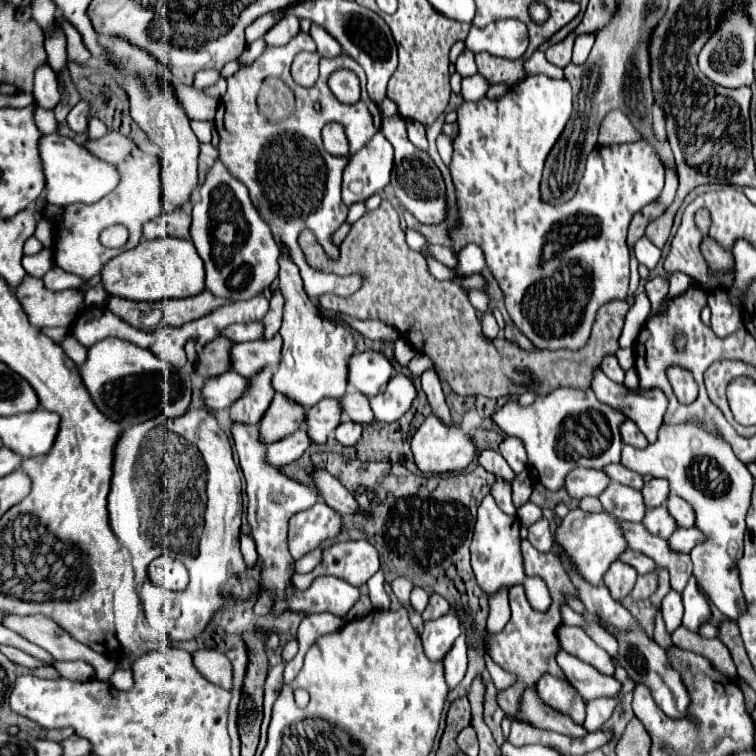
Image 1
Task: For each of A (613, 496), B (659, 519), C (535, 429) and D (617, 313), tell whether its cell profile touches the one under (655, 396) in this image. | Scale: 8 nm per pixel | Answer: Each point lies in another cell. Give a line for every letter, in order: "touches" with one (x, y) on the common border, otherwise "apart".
A: apart
B: apart
C: touches (608, 404)
D: touches (593, 377)

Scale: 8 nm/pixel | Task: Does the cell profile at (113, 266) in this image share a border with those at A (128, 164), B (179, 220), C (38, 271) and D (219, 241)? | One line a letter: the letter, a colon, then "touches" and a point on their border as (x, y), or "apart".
A: touches (117, 255)
B: touches (180, 238)
C: apart
D: touches (202, 262)

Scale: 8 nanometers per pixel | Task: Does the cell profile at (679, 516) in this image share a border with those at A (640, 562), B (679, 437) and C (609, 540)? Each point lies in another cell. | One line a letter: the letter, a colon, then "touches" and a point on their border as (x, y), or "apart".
A: apart
B: touches (688, 503)
C: apart

